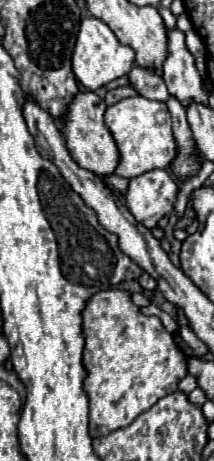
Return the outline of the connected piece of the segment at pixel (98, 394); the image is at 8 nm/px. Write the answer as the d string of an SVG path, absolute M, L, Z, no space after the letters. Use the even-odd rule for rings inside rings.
M101 290L93 294L83 308L83 368L87 376L83 380L83 390L89 396L89 434L91 438L107 436L117 428L129 426L141 412L149 410L157 400L177 390L181 378L187 376L185 356L173 342L173 336L165 330L159 318L143 316L139 308L131 302L125 290Z

